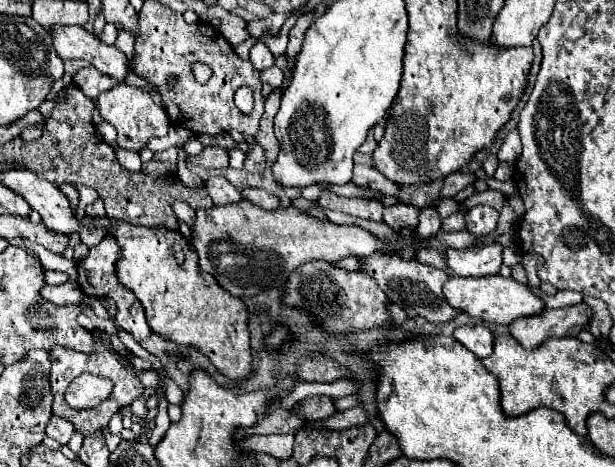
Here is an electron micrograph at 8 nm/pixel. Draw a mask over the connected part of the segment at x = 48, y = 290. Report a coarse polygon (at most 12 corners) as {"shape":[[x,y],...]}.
{"shape":[[75,280],[45,284],[43,298],[53,304],[79,304],[81,286]]}

